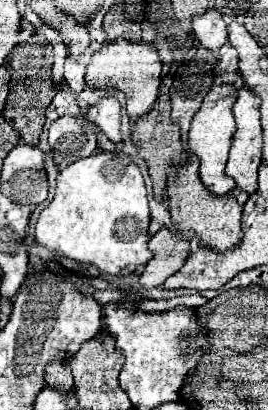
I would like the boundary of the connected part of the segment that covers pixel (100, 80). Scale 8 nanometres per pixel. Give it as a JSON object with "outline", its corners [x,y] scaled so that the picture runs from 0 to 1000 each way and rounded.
{"outline":[[[437,90],[422,105],[354,124],[317,173],[317,198],[340,217],[444,217],[474,237],[474,276],[489,295],[511,295],[556,261],[571,261],[601,202],[601,144],[571,105],[489,105],[466,90]]]}

